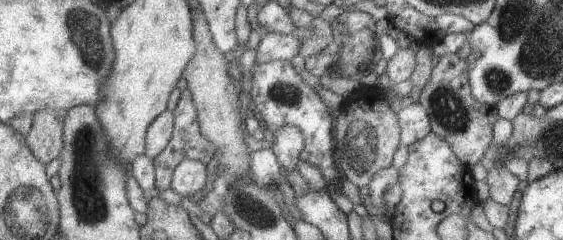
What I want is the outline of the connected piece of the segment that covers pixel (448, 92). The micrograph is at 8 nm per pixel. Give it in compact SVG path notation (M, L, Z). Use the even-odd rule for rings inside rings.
M455 53L441 56L418 98L428 115L431 131L450 145L454 156L468 167L480 162L492 142L492 126L499 116L494 106L482 104L472 96L465 60Z

